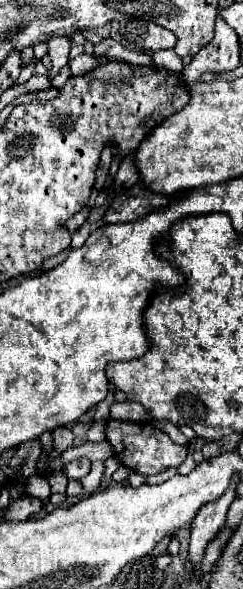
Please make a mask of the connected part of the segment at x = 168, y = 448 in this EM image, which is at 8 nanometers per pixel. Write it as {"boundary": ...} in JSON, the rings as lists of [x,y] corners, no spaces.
{"boundary":[[[109,418],[105,436],[107,436],[107,442],[113,446],[115,458],[129,470],[139,472],[143,476],[159,474],[167,468],[177,468],[189,454],[189,446],[175,444],[165,432],[153,428],[149,422],[127,422],[127,420]]]}

